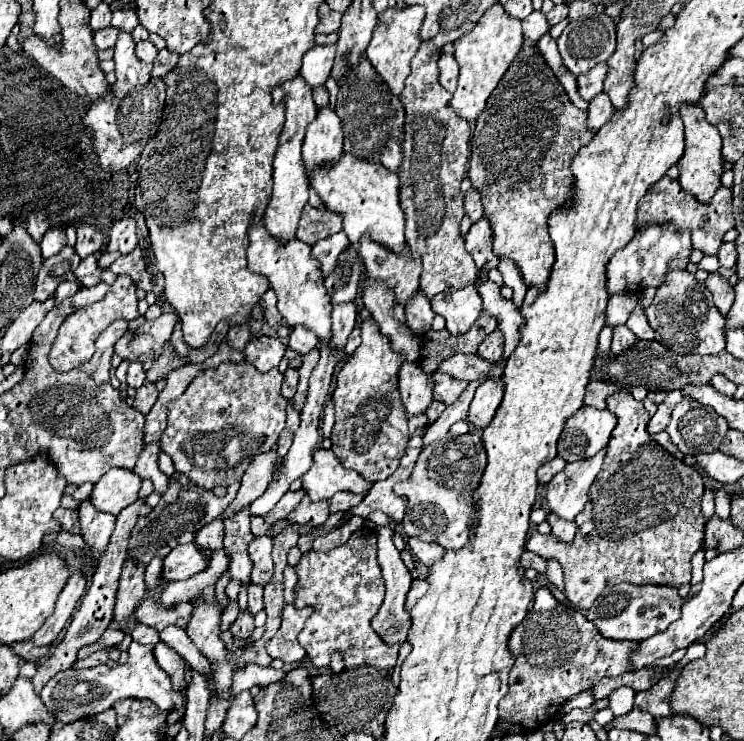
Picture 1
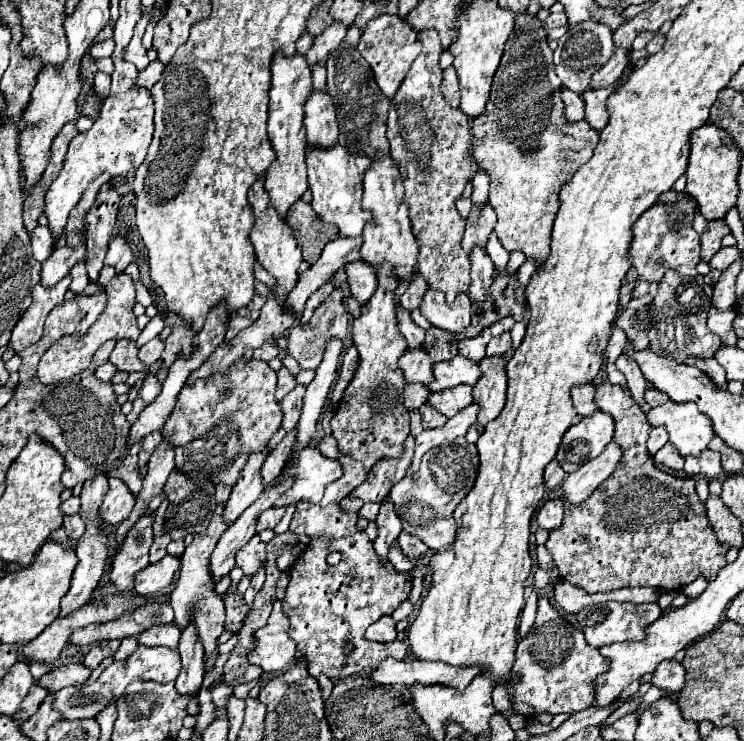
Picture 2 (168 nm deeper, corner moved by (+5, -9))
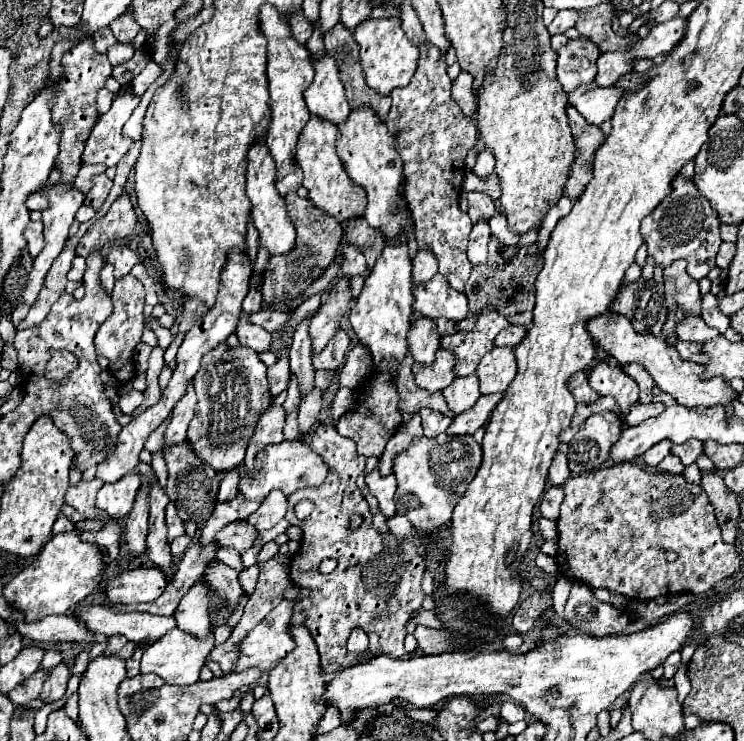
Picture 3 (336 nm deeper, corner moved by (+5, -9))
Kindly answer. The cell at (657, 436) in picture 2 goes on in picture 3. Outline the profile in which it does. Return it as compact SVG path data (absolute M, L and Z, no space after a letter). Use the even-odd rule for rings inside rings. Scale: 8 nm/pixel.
M663 441L663 443L653 445L651 449L647 449L647 453L643 455L643 459L645 459L645 463L649 467L657 467L669 455L669 449L671 449L671 443L669 441Z

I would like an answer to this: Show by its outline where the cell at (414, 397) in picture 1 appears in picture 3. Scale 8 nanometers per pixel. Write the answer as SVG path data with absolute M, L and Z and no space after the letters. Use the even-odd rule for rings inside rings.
M419 317L413 323L407 341L409 341L409 349L413 353L413 359L423 365L431 365L431 361L435 359L435 351L439 349L441 335L437 333L437 325L433 319Z

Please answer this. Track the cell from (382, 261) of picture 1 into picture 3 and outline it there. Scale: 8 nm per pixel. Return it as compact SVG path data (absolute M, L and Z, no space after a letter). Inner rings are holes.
M371 107L353 109L347 121L339 125L337 155L341 157L347 175L367 191L367 207L365 207L367 223L371 227L381 229L383 235L387 235L387 243L399 241L401 233L405 233L407 237L413 225L409 221L409 209L405 207L405 201L399 197L403 161L395 147L395 137L387 131L387 125L379 119L375 109Z

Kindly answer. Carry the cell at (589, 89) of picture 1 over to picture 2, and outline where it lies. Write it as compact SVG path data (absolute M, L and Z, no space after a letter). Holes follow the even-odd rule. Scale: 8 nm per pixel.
M615 49L611 59L591 77L589 89L605 89L611 87L623 73L627 65L627 49Z

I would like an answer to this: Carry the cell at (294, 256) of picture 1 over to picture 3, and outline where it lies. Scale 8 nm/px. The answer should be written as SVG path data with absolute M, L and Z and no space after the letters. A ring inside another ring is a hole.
M263 137L263 139L255 141L247 151L247 195L251 199L251 217L259 231L261 245L271 255L285 255L295 247L295 227L287 215L285 199L281 197L281 193L275 187L275 179L277 179L277 169L273 163L273 157L265 145L265 137Z

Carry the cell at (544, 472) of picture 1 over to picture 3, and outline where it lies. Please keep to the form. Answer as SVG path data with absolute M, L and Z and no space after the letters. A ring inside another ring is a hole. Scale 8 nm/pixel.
M557 451L553 463L551 463L551 469L549 469L549 481L553 485L565 485L565 481L569 479L569 467L567 467L567 453L563 451Z

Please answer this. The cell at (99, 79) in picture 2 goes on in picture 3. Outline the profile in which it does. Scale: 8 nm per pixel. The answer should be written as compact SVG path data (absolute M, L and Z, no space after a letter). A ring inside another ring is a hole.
M101 89L97 95L97 113L103 115L111 109L111 101L113 101L113 93L109 93L107 89Z

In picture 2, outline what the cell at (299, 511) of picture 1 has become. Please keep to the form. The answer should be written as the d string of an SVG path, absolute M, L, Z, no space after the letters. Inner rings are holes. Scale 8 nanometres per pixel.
M321 439L319 443L319 451L331 459L337 459L343 465L343 477L339 477L339 481L333 481L331 485L327 485L323 501L319 505L311 505L307 501L299 501L293 513L293 519L289 525L291 531L300 535L309 536L313 541L309 543L309 547L299 555L299 559L291 565L289 569L289 585L283 597L283 613L289 617L291 621L291 629L289 629L289 637L297 643L297 651L301 653L301 659L307 661L307 669L309 675L319 677L319 675L327 675L331 679L341 679L341 677L351 677L357 673L371 673L375 671L383 659L405 659L407 655L407 643L405 641L393 641L393 643L373 643L367 641L363 637L365 629L375 623L379 617L383 615L391 615L395 611L395 607L409 597L409 593L405 593L405 577L395 571L389 565L379 565L379 561L375 561L375 551L371 549L371 541L369 537L357 529L357 513L343 513L339 509L339 501L351 493L351 489L355 489L357 485L361 485L367 479L367 471L363 469L363 465L359 465L357 461L351 461L349 457L343 457L337 451L335 439ZM313 526L313 527L312 527ZM298 531L298 532L297 532ZM339 551L341 553L341 561L339 565L329 565L325 559L329 553ZM351 645L351 653L345 653L345 647Z

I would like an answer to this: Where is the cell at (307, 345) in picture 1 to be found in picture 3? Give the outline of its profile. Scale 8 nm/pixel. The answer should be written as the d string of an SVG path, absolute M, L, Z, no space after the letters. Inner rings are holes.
M339 329L339 333L335 333L335 337L329 341L327 349L323 349L319 357L313 357L313 367L315 369L339 369L345 363L349 343L351 343L349 335Z

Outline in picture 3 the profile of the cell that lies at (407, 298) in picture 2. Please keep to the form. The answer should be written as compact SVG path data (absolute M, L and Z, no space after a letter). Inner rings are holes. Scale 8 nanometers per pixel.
M421 249L413 257L413 285L419 285L423 281L429 281L437 273L437 259L433 251Z

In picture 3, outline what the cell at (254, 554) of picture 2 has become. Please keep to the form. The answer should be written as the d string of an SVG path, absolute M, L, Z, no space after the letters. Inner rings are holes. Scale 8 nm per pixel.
M239 519L239 521L233 521L229 525L225 525L217 535L215 535L215 541L217 545L221 547L233 547L237 551L243 551L247 547L251 547L257 539L257 529L247 523L245 519Z

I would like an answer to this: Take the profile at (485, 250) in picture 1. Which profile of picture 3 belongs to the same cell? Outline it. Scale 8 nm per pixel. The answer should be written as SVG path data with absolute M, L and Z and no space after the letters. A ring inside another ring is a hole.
M473 191L473 193L467 193L469 197L469 217L471 221L477 221L479 217L491 217L497 207L495 203L491 201L491 197L487 193L479 193L479 191Z

